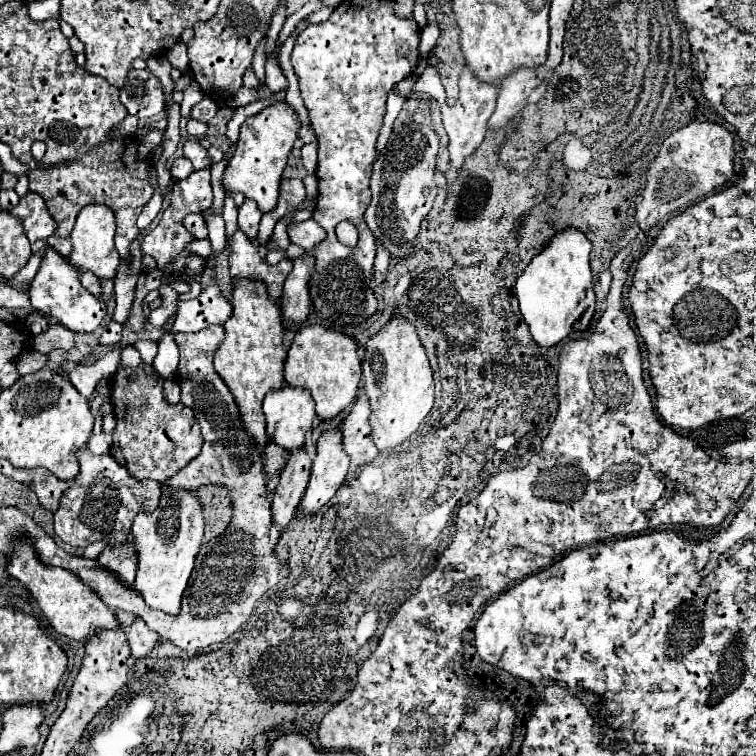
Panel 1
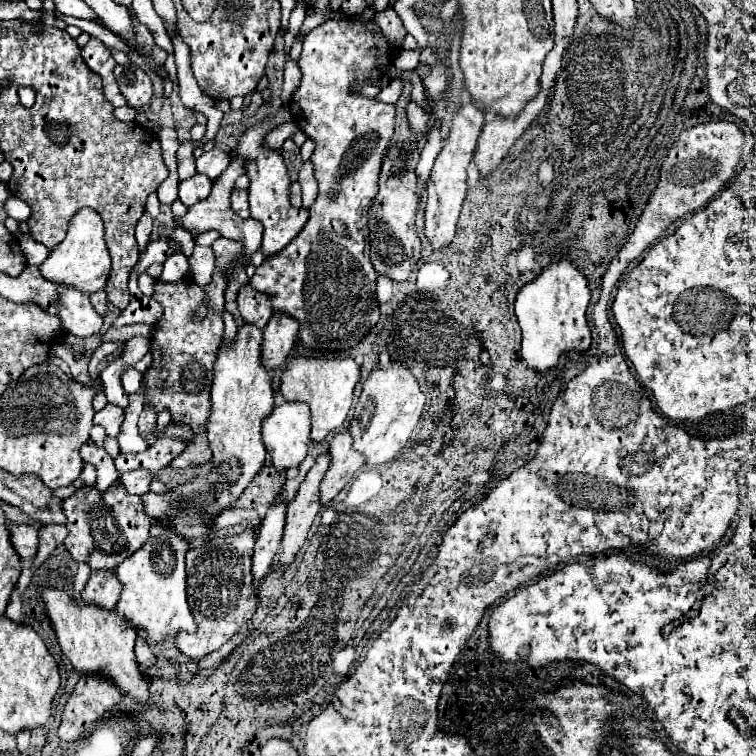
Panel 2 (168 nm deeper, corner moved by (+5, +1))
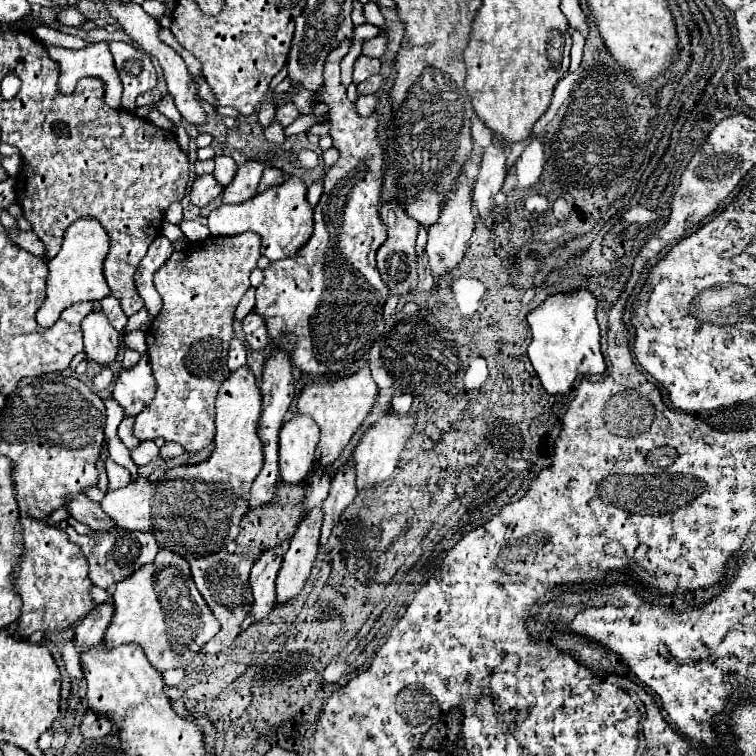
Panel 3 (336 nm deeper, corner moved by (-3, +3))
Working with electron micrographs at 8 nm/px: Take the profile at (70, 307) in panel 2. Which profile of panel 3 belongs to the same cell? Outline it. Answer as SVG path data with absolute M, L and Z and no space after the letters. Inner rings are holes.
M100 310L88 314L82 322L84 334L84 354L88 360L110 366L118 356L118 332L108 324L108 318Z

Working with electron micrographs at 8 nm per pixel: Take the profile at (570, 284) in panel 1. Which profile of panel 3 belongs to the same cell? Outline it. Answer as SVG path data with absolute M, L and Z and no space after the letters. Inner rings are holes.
M588 290L556 294L528 316L532 342L528 358L548 394L566 394L578 376L604 374L606 364L600 352L600 328L596 322L596 298Z

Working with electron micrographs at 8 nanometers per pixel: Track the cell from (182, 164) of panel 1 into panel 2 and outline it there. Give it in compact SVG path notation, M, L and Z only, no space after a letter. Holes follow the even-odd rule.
M186 142L186 144L180 144L178 148L178 154L176 154L176 160L178 160L178 174L180 174L180 180L188 180L190 176L196 174L196 166L194 166L194 150L200 146L200 142Z

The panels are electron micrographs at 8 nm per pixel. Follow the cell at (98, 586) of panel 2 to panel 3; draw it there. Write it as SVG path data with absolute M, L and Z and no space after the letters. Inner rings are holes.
M106 602L106 604L94 606L94 610L76 626L74 642L76 642L76 650L80 654L102 642L104 632L110 624L110 618L112 618L112 604Z

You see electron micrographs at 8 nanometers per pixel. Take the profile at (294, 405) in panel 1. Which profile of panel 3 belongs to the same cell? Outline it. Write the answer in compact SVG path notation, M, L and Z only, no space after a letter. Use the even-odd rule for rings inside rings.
M294 416L280 430L280 478L300 484L308 476L318 444L318 424L310 416Z

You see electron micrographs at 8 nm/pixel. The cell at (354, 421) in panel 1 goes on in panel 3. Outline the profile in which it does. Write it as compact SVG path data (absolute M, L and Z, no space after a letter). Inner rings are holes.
M348 462L340 468L340 472L334 476L330 494L324 502L324 524L322 524L322 536L320 536L320 546L326 544L328 536L332 534L332 528L342 520L342 512L352 504L352 500L358 496L356 490L356 472L354 464Z

